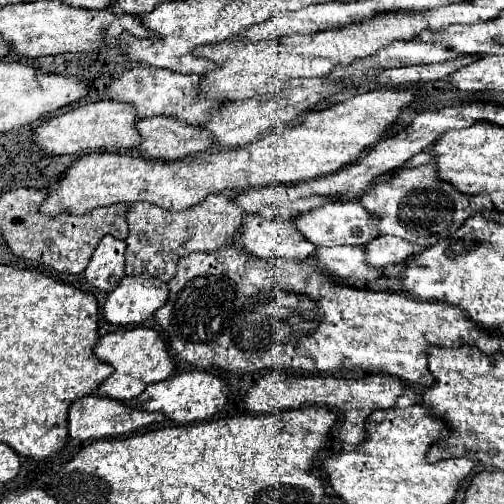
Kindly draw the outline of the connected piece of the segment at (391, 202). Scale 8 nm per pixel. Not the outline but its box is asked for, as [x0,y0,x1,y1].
[360,165,492,249]

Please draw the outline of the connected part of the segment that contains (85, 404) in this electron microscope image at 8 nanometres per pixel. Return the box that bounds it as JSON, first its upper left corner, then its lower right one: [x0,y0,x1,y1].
[68,395,164,441]

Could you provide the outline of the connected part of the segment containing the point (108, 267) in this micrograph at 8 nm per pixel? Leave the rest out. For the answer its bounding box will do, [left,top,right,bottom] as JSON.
[84,235,128,293]

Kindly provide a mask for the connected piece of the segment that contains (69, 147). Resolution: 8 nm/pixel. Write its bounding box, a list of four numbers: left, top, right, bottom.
[34,101,142,155]

